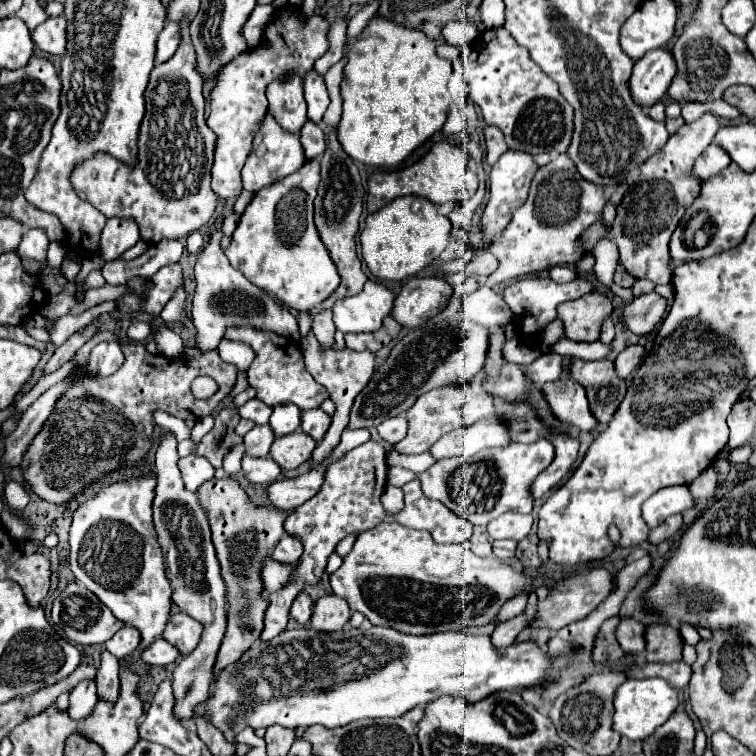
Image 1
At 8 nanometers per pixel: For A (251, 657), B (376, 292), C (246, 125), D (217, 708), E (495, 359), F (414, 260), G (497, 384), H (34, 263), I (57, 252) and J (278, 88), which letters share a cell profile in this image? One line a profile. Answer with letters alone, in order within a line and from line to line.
A D
B
C
E G
F
H
I
J

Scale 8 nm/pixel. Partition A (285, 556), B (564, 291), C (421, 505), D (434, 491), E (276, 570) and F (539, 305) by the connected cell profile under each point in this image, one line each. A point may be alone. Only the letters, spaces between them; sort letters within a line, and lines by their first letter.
A
B F
C
D
E

